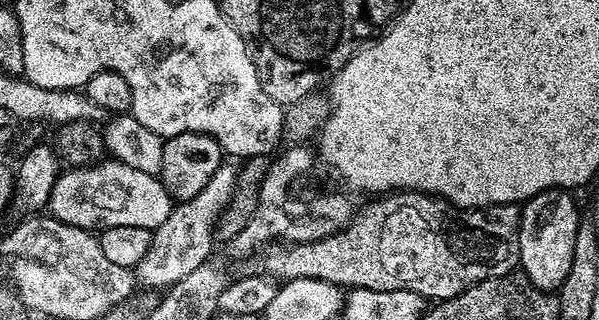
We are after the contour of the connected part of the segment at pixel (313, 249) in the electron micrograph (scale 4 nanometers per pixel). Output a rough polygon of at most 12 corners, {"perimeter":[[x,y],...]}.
{"perimeter":[[368,202],[262,269],[351,290],[465,292],[519,265],[518,205]]}

